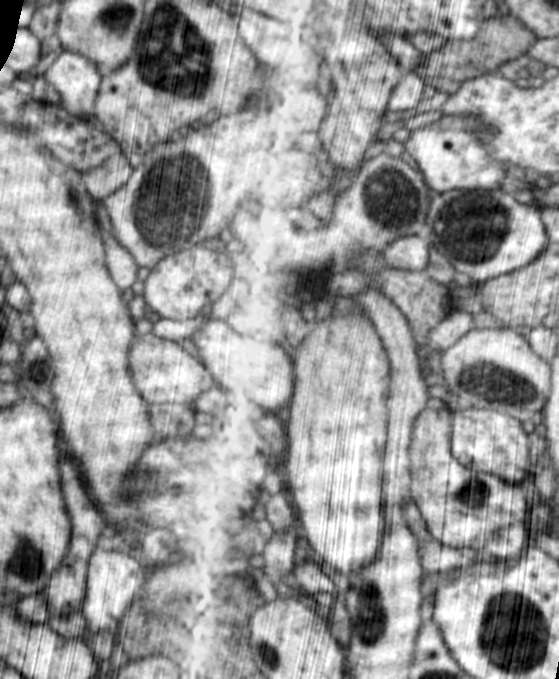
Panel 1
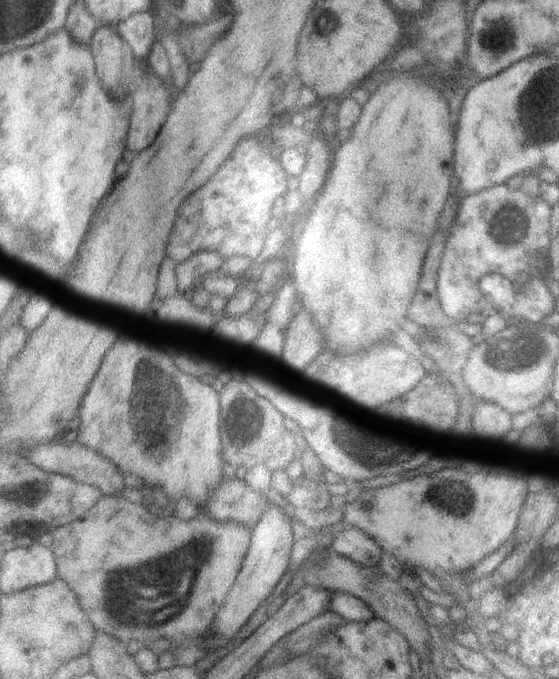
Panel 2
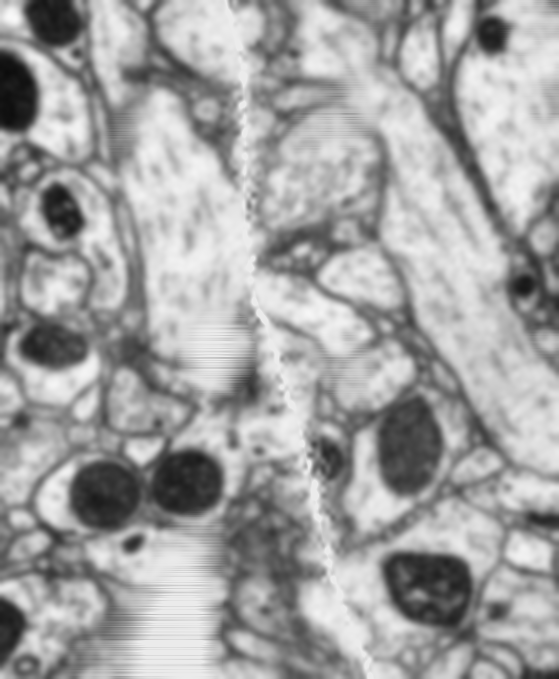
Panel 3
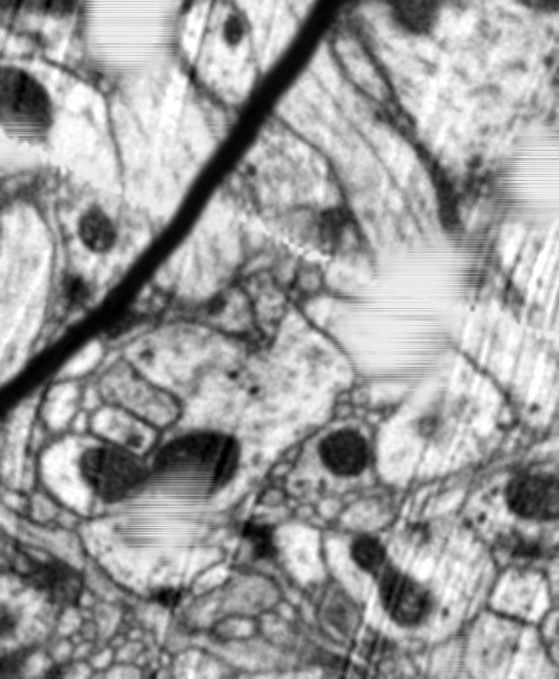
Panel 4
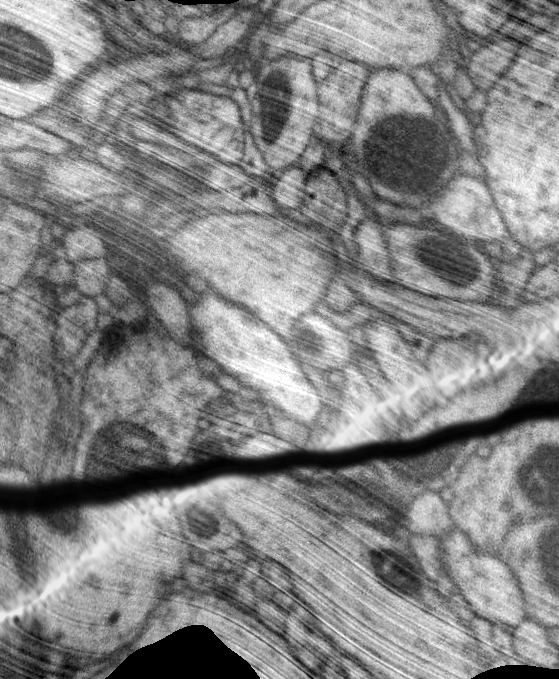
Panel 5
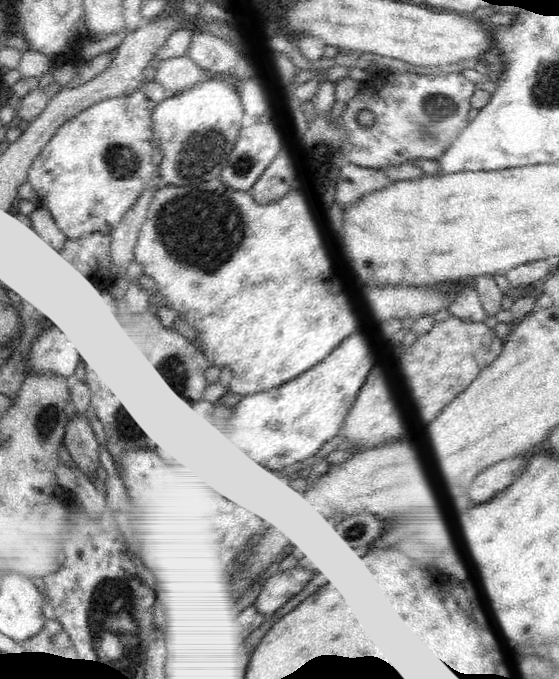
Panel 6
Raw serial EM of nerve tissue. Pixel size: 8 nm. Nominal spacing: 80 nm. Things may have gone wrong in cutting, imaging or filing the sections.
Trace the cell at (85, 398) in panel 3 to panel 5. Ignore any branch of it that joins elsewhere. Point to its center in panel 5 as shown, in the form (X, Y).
(289, 190)

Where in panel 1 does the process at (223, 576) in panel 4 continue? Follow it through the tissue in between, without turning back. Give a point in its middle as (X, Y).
(411, 90)

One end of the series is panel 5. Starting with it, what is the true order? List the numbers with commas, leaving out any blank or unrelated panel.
5, 1, 3, 2, 4, 6

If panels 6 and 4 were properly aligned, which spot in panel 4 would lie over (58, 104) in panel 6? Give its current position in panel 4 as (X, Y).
(98, 592)

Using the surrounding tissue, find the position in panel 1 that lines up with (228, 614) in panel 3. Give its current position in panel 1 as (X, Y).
(394, 67)

